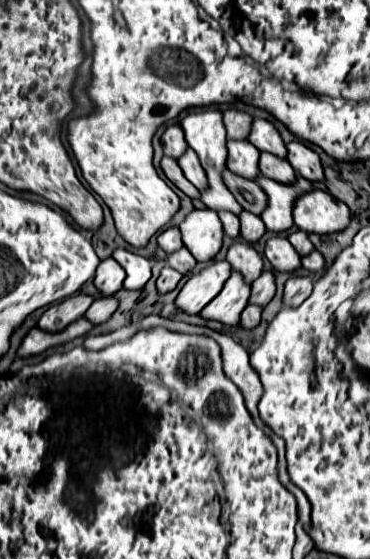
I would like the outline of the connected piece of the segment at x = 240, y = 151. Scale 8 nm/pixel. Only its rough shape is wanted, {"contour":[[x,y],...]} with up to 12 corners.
{"contour":[[228,140],[228,170],[258,176],[260,150],[248,140]]}

